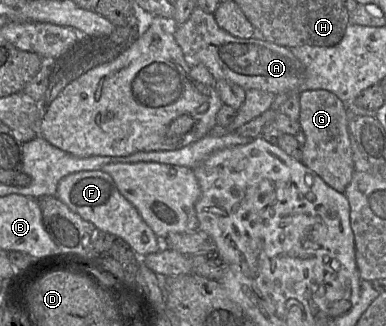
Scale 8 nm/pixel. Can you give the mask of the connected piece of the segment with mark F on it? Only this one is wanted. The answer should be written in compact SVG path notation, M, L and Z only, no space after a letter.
M102 170L80 171L63 177L58 183L56 197L99 230L121 238L140 257L164 246L137 209L119 192L111 176Z

